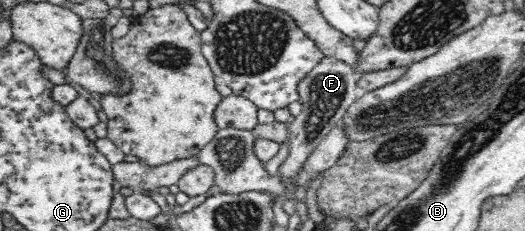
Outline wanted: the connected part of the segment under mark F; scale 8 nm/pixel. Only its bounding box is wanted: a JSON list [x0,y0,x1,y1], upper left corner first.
[278,57,360,184]

